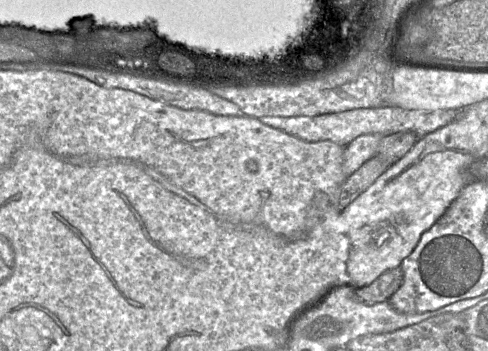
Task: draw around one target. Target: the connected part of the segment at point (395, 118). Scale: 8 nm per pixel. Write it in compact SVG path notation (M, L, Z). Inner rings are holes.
M397 106L380 108L360 108L340 113L317 116L279 117L263 116L259 120L270 127L282 130L307 142L329 140L346 147L354 139L365 134L389 135L398 132L412 131L423 137L453 122L461 109L405 109Z

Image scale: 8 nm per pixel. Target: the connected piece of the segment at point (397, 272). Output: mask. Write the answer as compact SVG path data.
M401 267L386 271L370 285L355 289L356 297L367 305L388 301L403 281Z

